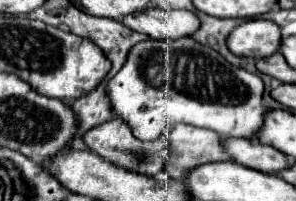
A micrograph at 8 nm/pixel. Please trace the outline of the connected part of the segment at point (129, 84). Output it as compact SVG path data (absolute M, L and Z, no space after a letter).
M192 37L176 41L146 39L134 45L126 65L108 83L108 97L116 117L126 121L140 139L158 139L176 123L212 129L222 139L252 139L268 111L262 95L264 81L260 75L230 65L218 51L200 45Z

